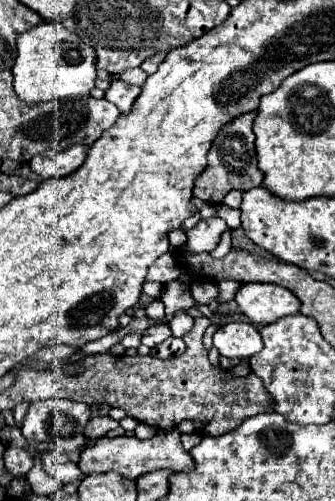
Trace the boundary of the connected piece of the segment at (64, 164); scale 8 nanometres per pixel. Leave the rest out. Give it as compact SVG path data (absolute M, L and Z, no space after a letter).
M73 145L62 151L48 149L35 155L29 161L29 165L31 165L31 171L41 175L43 179L65 177L83 165L83 161L87 157L87 149L89 149L87 145Z

